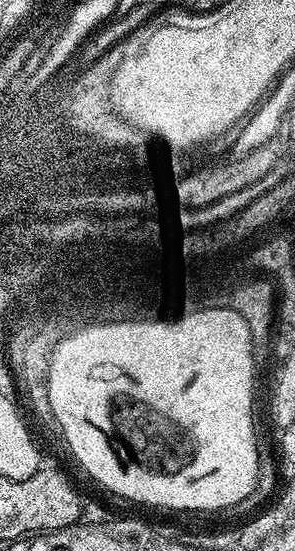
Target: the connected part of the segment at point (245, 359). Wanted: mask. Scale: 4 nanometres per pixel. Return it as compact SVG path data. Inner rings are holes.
M229 305L202 306L198 315L189 315L189 319L181 319L181 323L169 323L169 327L161 327L161 323L141 323L141 327L137 327L137 323L121 323L121 327L93 327L93 331L81 331L81 335L73 335L69 343L61 343L61 351L57 351L57 359L53 359L52 362L53 375L46 377L43 395L44 398L49 398L49 411L53 414L53 419L57 422L57 427L61 430L61 435L65 438L74 461L94 479L92 482L98 488L111 490L118 500L130 499L133 503L146 503L149 507L166 507L169 511L221 511L224 507L233 507L236 503L243 502L256 489L257 478L261 475L261 455L257 452L257 431L253 428L253 349L255 349L255 342L247 329L247 321L243 321L243 317L239 317L239 313Z

